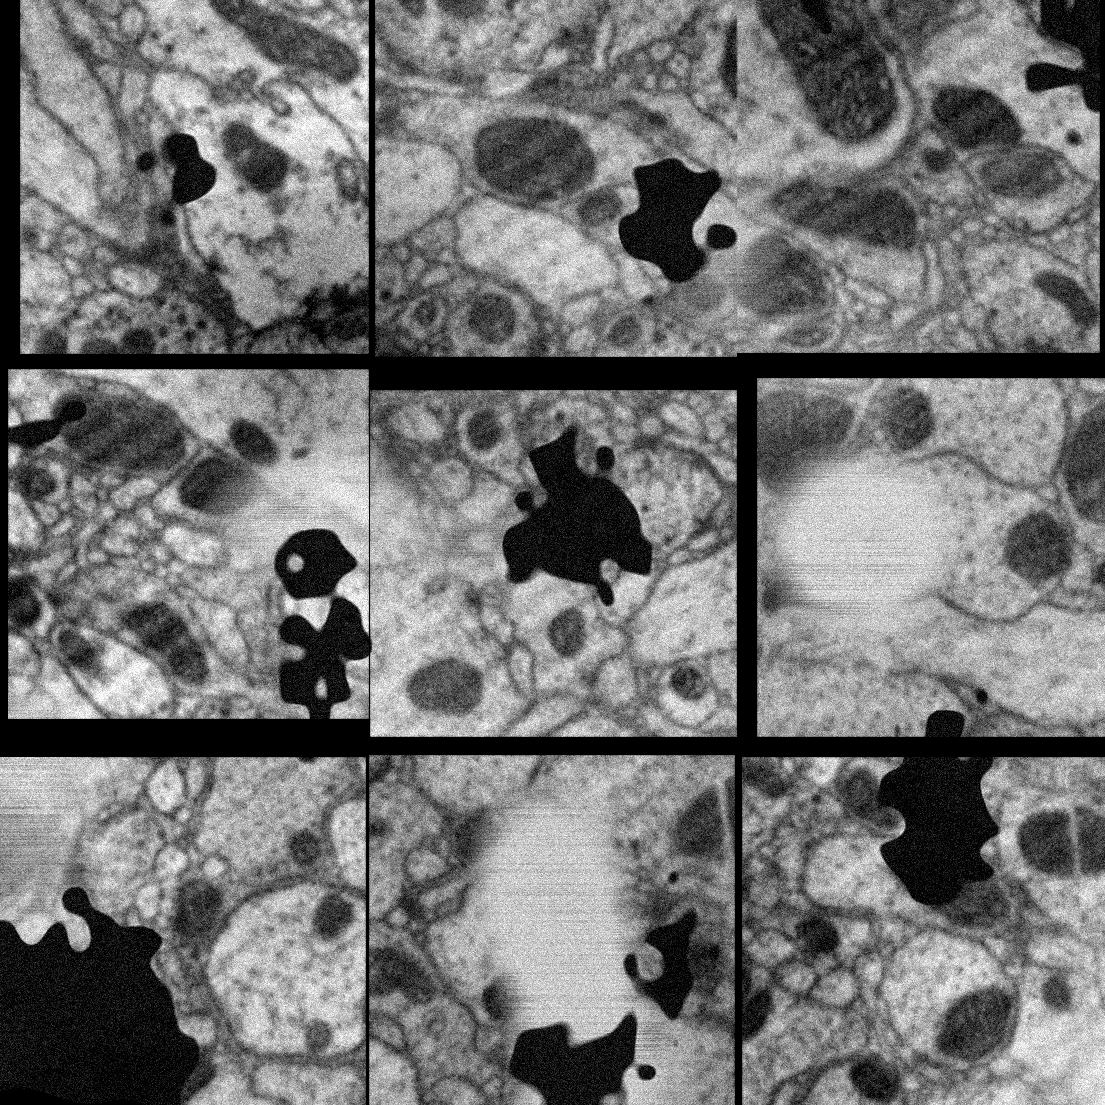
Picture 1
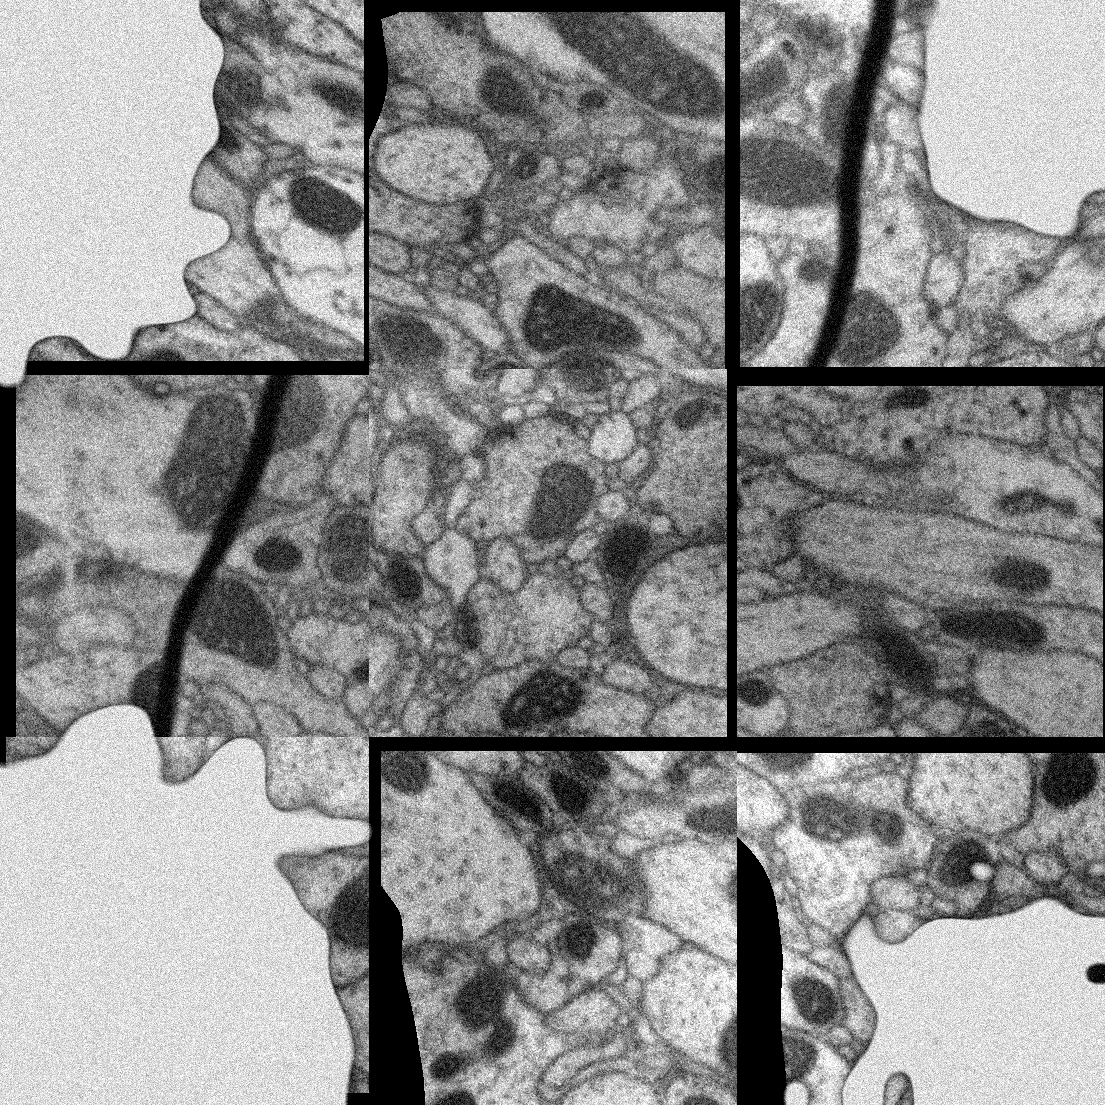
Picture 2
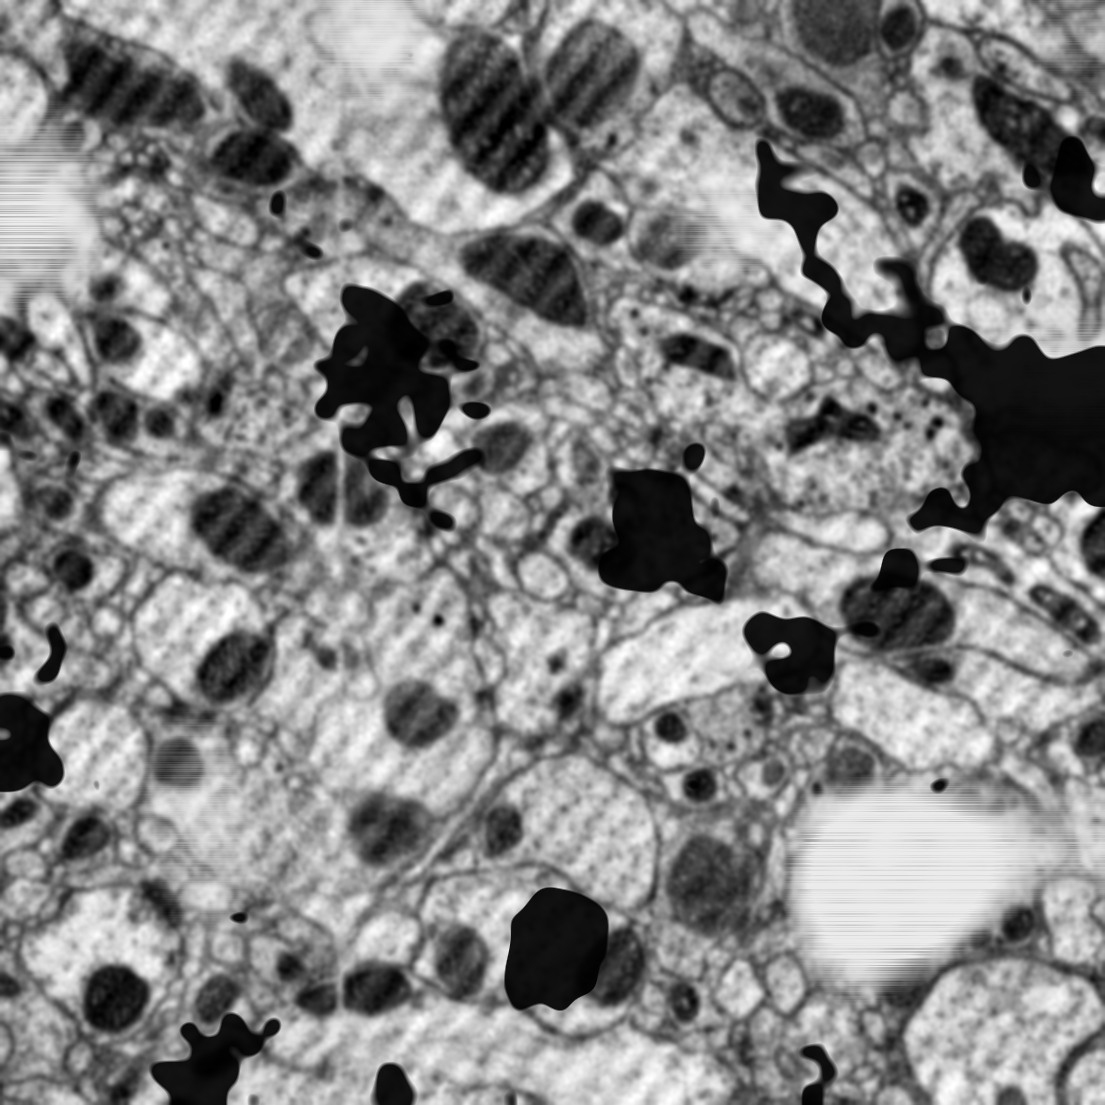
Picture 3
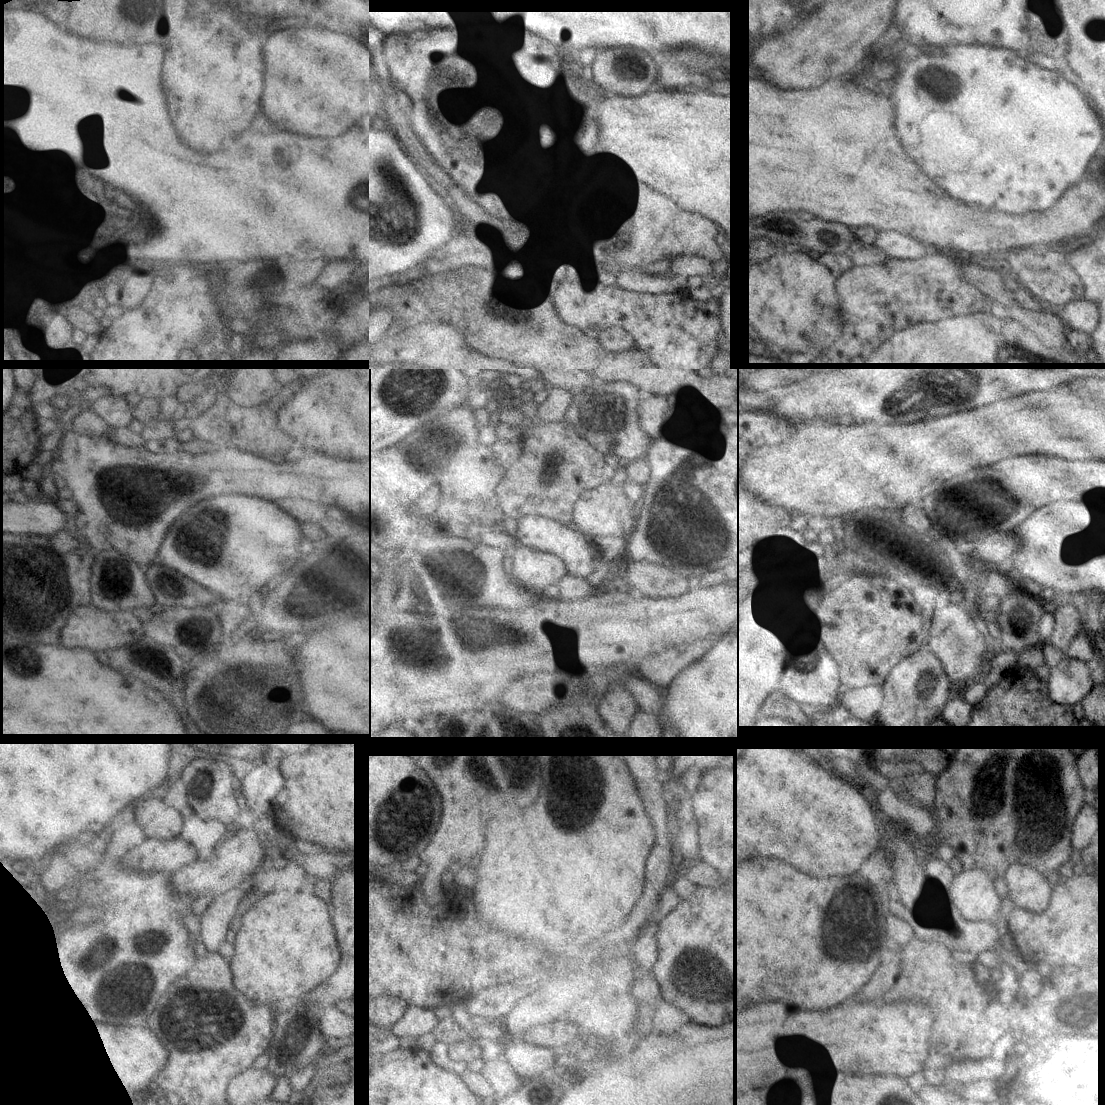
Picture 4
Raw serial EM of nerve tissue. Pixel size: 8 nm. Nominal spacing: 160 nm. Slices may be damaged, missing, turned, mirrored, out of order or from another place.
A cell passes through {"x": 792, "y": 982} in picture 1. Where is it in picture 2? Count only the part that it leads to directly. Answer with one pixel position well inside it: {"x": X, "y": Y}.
{"x": 546, "y": 993}

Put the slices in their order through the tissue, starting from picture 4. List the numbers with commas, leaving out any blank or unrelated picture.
4, 2, 3, 1

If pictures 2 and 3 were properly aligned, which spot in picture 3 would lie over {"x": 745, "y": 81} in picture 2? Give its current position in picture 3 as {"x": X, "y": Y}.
{"x": 246, "y": 447}

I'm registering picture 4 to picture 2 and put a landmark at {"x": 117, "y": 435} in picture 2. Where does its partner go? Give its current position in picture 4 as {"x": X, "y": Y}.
{"x": 298, "y": 174}

